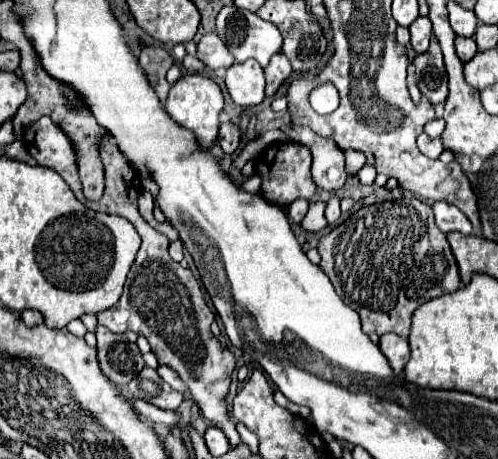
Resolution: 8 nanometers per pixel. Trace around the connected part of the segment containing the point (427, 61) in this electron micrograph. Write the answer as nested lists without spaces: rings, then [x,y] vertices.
[[[432,38],[428,52],[418,54],[414,58],[416,76],[418,76],[418,88],[420,92],[432,102],[440,104],[448,96],[448,74],[442,62],[442,50],[436,38]]]

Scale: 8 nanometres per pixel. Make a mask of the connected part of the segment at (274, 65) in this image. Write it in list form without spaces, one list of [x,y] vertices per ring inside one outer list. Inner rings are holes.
[[[276,54],[276,58],[272,58],[272,62],[266,66],[264,72],[266,72],[266,96],[270,96],[270,98],[284,84],[284,80],[288,80],[294,74],[294,70],[284,54]]]

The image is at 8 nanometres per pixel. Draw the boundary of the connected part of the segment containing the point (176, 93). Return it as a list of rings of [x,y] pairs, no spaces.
[[[190,74],[190,76],[182,76],[168,94],[168,100],[164,102],[164,110],[168,112],[168,116],[180,124],[182,128],[188,128],[190,132],[194,132],[196,136],[196,144],[204,150],[208,150],[210,146],[216,144],[218,138],[218,114],[222,112],[224,106],[224,98],[220,92],[220,86],[200,74]]]

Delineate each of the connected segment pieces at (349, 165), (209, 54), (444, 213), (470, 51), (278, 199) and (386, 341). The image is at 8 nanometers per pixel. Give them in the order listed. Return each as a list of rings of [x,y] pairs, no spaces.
[[[345,150],[343,152],[348,175],[357,175],[359,170],[365,165],[365,155],[362,152],[354,150]]]
[[[210,32],[206,34],[200,42],[198,42],[198,60],[202,60],[208,68],[212,70],[226,70],[234,64],[232,54],[228,52],[228,48],[224,46],[224,42],[220,42],[218,34]]]
[[[434,202],[432,210],[434,210],[434,216],[436,216],[436,226],[444,234],[450,234],[450,232],[462,232],[464,236],[470,236],[472,234],[470,220],[454,204]]]
[[[456,36],[456,54],[462,62],[468,62],[478,50],[476,50],[476,42],[474,38],[464,38],[464,36]]]
[[[286,142],[286,144],[272,144],[256,158],[256,172],[262,176],[260,196],[276,206],[288,206],[298,198],[312,200],[316,194],[314,182],[308,178],[308,166],[312,162],[310,148],[300,142]]]
[[[382,334],[378,346],[380,346],[382,354],[388,358],[394,374],[402,374],[408,358],[410,358],[408,340],[398,336],[398,334]]]

